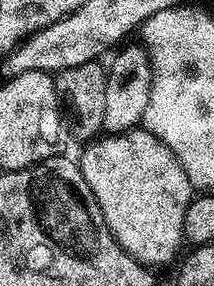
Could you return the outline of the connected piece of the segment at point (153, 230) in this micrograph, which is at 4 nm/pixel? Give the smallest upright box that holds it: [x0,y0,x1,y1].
[77,126,193,266]

